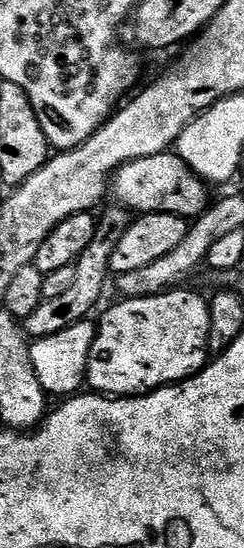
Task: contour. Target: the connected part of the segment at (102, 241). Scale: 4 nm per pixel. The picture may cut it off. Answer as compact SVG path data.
M113 206L96 220L94 230L94 241L80 254L76 265L76 278L72 282L71 288L63 295L51 300L43 300L40 306L24 322L27 337L31 341L40 338L48 338L48 334L60 334L60 330L68 330L68 326L76 326L76 322L87 319L91 315L90 311L102 300L102 295L106 292L106 279L111 279L110 263L112 262L112 250L116 250L116 242L128 230L132 219L130 209L121 206Z

